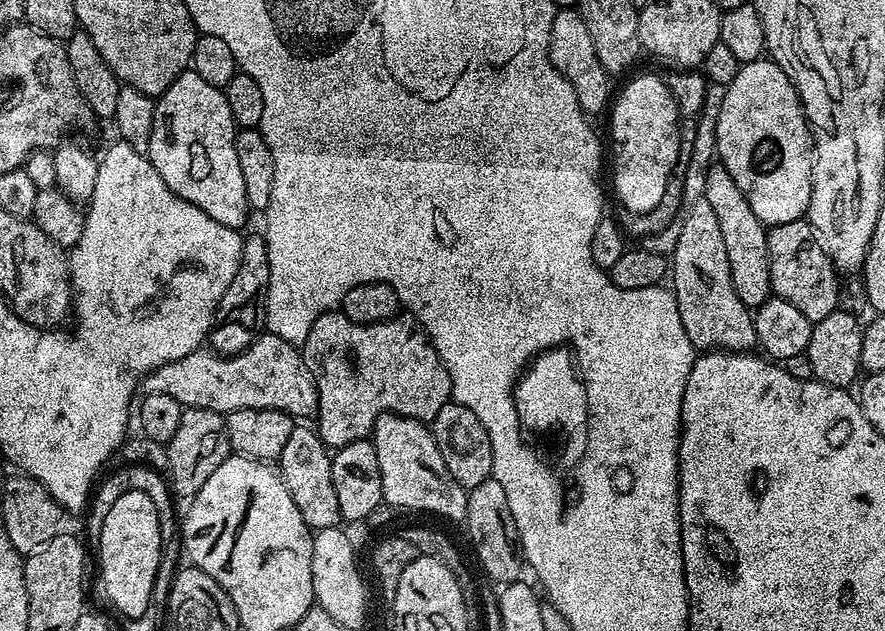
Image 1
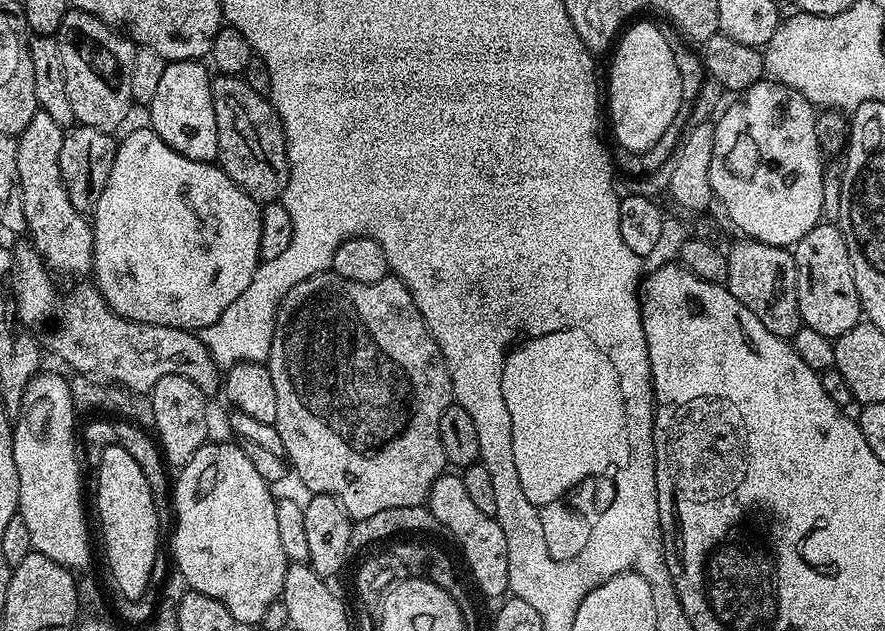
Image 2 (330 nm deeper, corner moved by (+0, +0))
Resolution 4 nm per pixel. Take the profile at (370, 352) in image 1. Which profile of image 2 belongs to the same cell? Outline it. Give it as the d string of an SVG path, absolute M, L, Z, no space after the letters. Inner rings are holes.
M329 270L306 278L306 282L298 282L298 286L286 294L276 312L276 329L266 363L270 378L274 378L274 395L278 397L275 425L282 438L285 457L309 493L335 497L354 520L368 518L379 511L424 504L427 501L433 482L443 475L448 464L442 438L439 437L438 422L442 422L443 412L454 402L452 379L442 358L442 350L438 350L438 342L434 342L410 290L396 276L390 274L378 282L350 282Z

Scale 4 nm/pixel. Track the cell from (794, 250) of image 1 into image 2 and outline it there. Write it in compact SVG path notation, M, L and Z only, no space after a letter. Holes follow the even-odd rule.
M835 223L815 224L796 243L792 257L796 267L796 310L800 314L803 327L835 338L861 323L858 286L854 286L854 270L850 266L846 238Z

